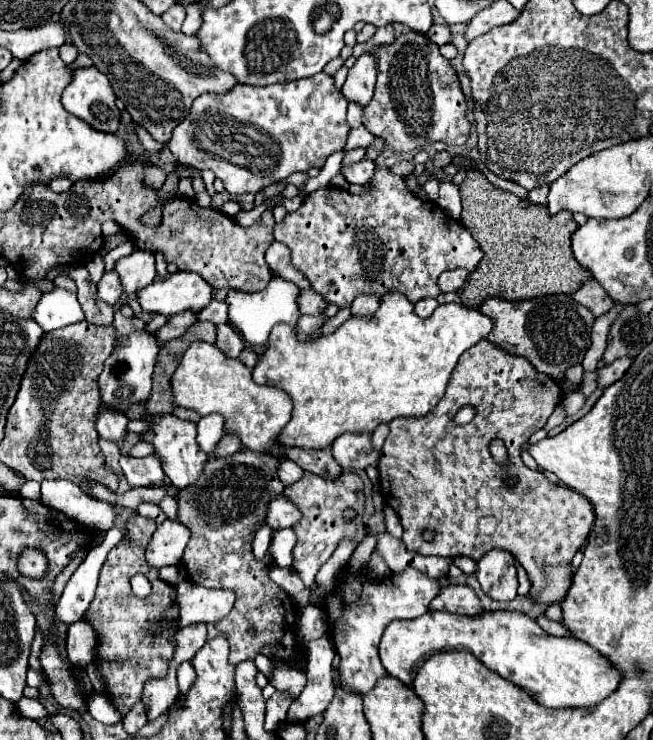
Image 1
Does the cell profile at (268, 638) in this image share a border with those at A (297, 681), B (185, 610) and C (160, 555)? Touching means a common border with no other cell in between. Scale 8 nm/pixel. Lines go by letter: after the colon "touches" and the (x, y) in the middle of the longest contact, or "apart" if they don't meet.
A: touches (293, 667)
B: touches (217, 588)
C: touches (189, 537)

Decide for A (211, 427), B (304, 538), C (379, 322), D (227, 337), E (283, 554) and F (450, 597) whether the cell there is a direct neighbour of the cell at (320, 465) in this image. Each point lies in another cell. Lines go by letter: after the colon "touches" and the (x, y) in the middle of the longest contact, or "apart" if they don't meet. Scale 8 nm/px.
A: apart
B: touches (323, 477)
C: touches (308, 448)
D: apart
E: apart
F: apart

